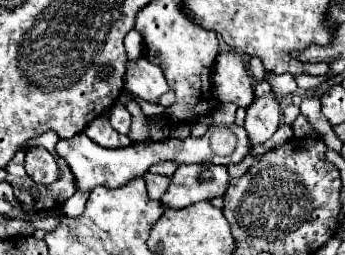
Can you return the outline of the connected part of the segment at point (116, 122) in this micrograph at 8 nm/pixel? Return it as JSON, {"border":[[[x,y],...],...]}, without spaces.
{"border":[[[117,102],[117,104],[113,106],[111,114],[109,114],[111,126],[113,126],[119,134],[129,134],[129,130],[131,130],[131,120],[133,120],[133,116],[129,114],[129,110],[127,110],[123,104]]]}

